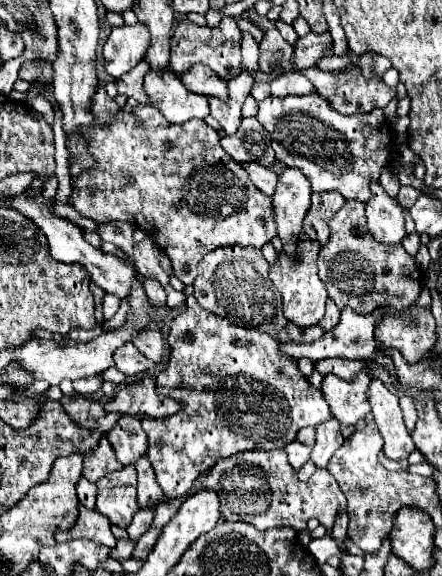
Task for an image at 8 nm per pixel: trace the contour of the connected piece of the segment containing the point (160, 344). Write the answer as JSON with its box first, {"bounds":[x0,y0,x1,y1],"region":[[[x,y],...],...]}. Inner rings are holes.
{"bounds":[132,329,164,363],"region":[[[146,329],[142,333],[138,333],[138,337],[134,337],[132,341],[142,353],[146,353],[146,357],[154,363],[160,363],[162,361],[162,355],[164,355],[164,339],[162,339],[162,333],[156,329]]]}

